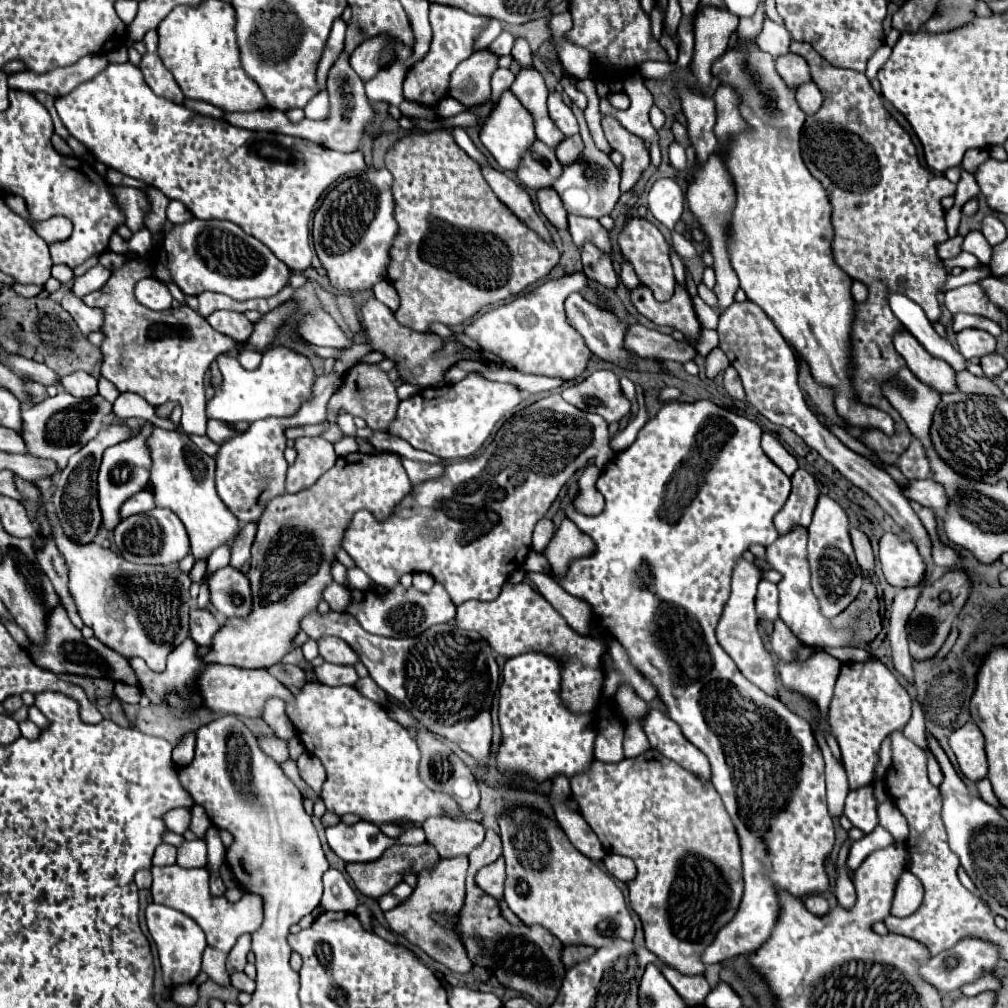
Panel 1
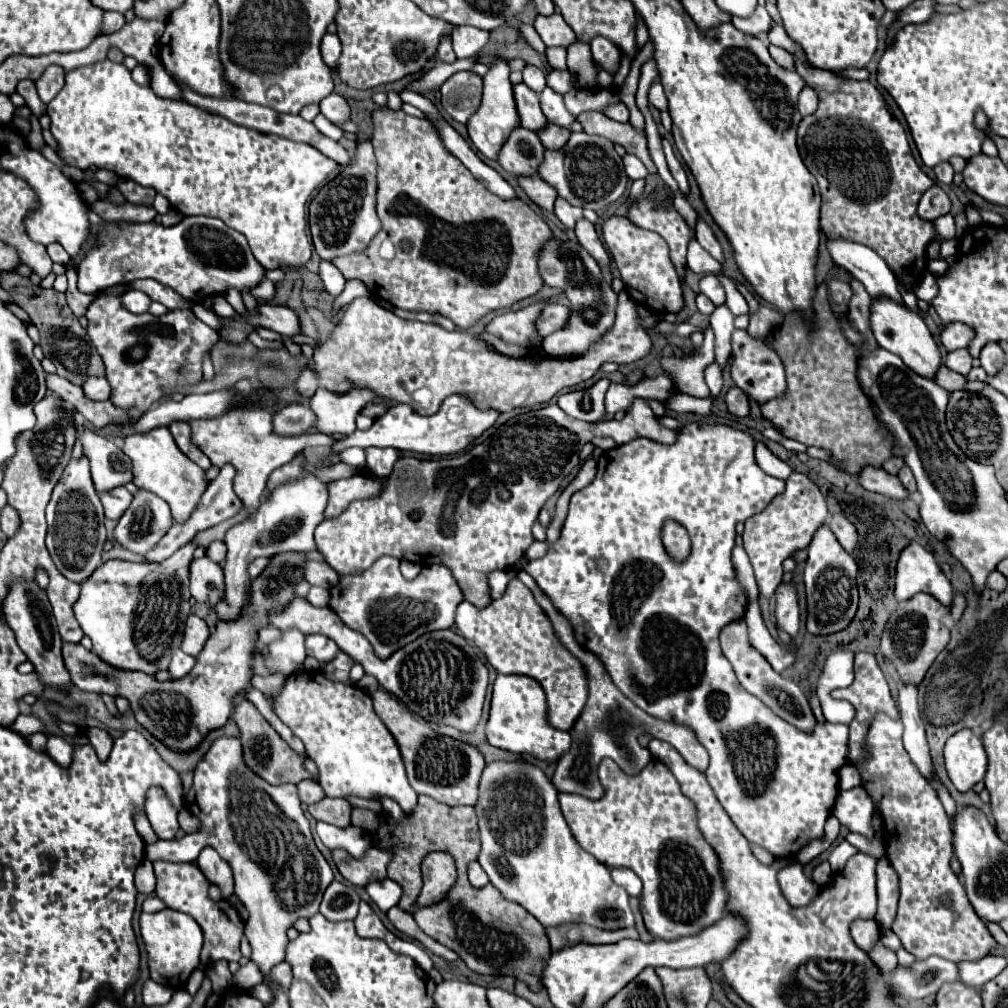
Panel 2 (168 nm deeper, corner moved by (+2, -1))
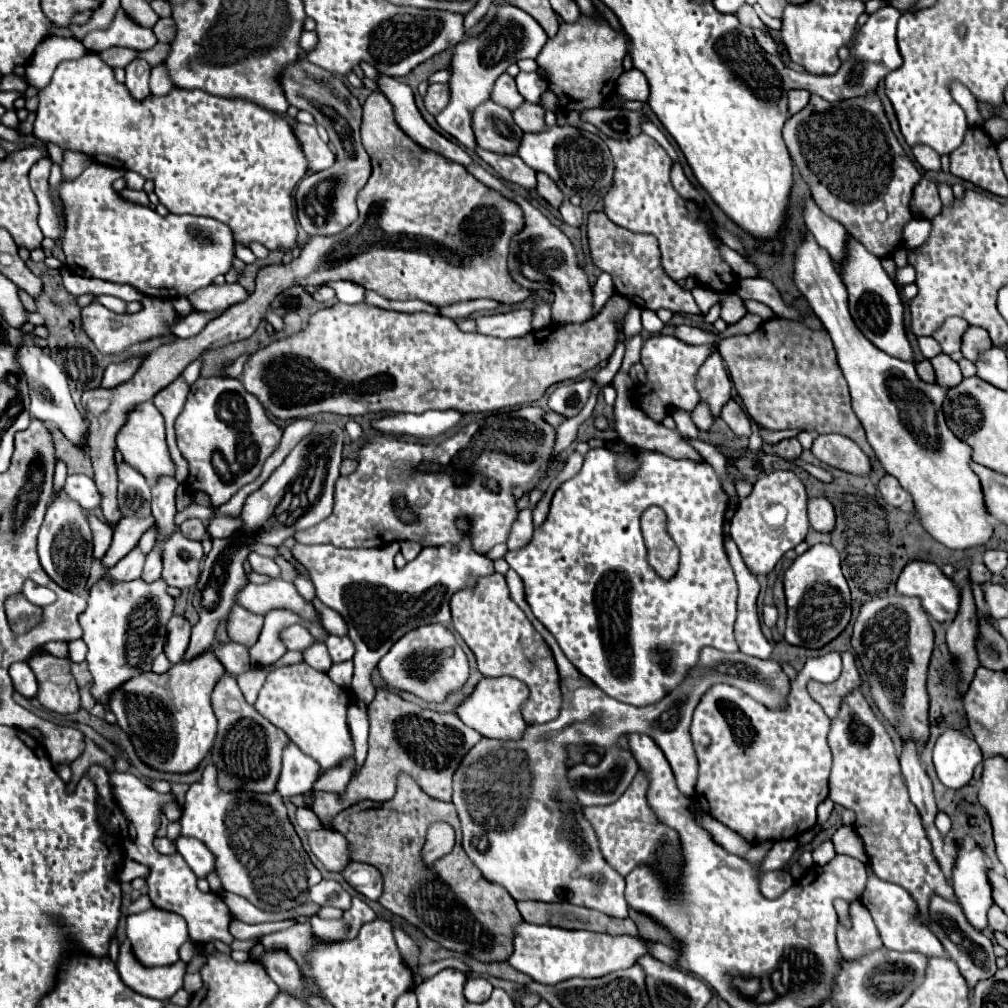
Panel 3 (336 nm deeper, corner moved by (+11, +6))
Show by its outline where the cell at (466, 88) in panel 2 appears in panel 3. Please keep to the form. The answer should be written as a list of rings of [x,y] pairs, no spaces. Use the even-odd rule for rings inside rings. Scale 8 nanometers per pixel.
[[[430,84],[424,96],[424,106],[432,116],[436,116],[448,104],[448,100],[450,100],[448,84]]]

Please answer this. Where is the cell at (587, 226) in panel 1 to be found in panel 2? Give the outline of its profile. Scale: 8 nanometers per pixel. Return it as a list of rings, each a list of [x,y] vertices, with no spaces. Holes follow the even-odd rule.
[[[557,199],[555,201],[555,215],[559,217],[559,221],[567,227],[567,229],[575,229],[575,223],[579,219],[583,219],[583,209],[581,207],[573,207],[569,205],[565,199]]]

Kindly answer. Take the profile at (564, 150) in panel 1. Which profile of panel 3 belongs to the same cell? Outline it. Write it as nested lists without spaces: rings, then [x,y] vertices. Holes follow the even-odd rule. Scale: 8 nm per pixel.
[[[524,102],[516,110],[512,110],[514,122],[524,130],[524,132],[542,132],[544,130],[544,108],[538,104]]]

